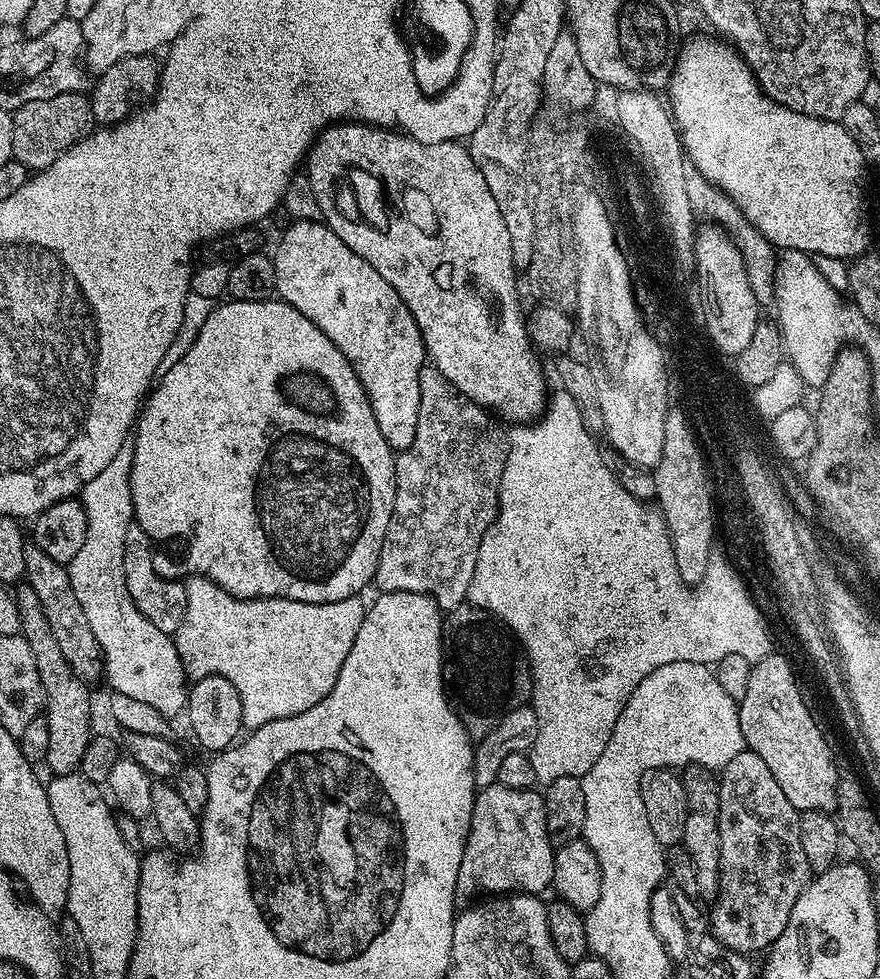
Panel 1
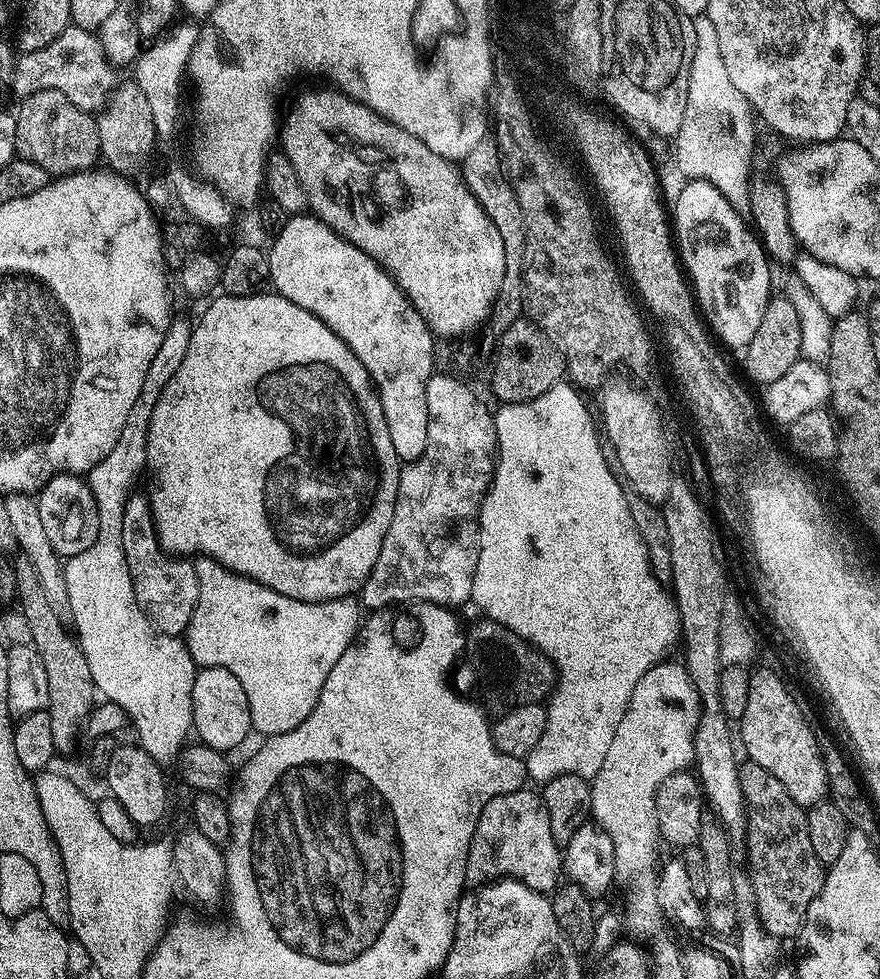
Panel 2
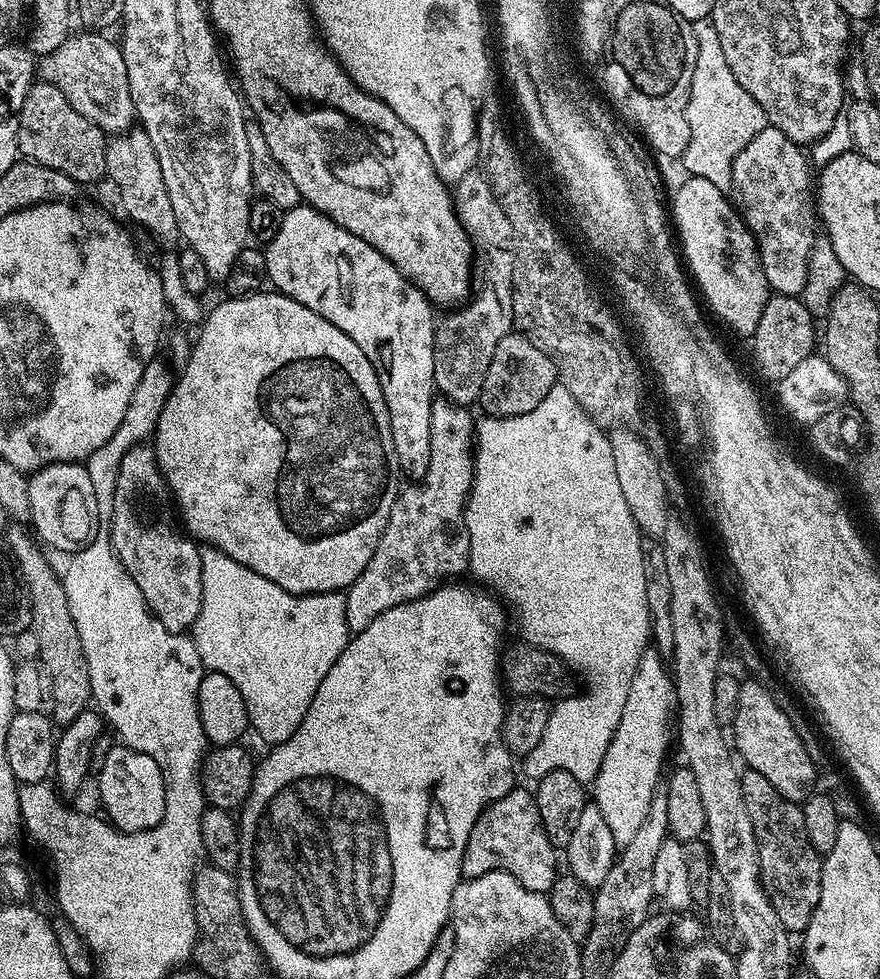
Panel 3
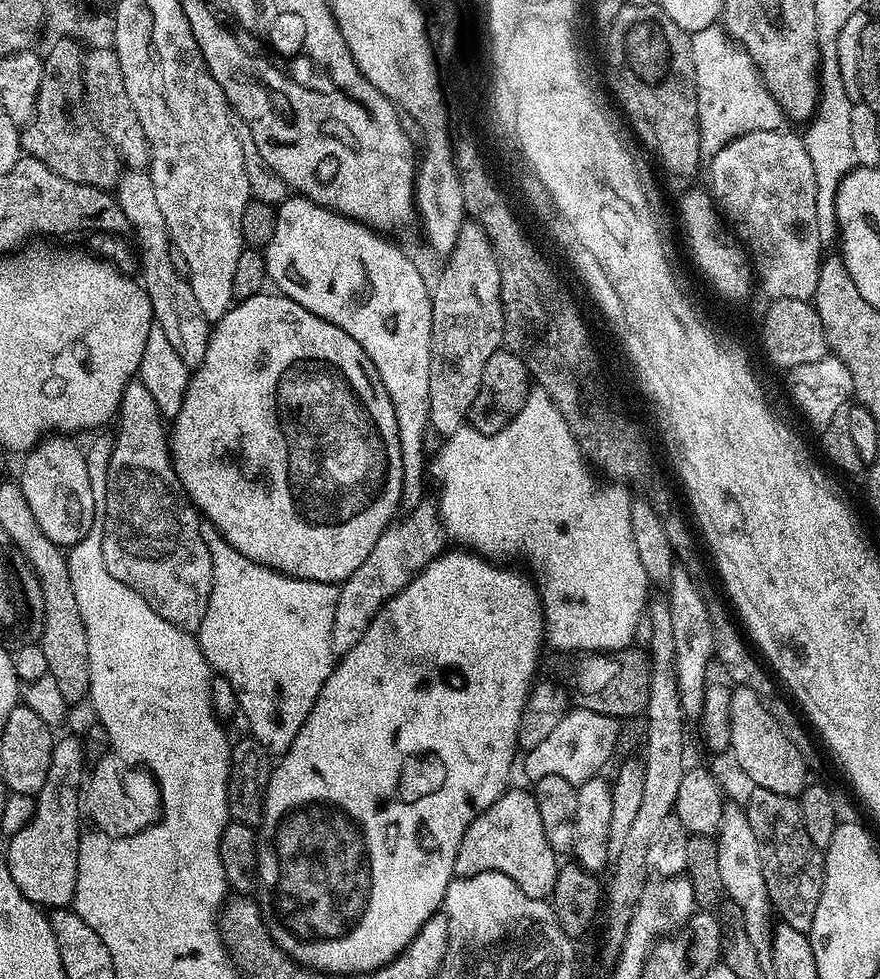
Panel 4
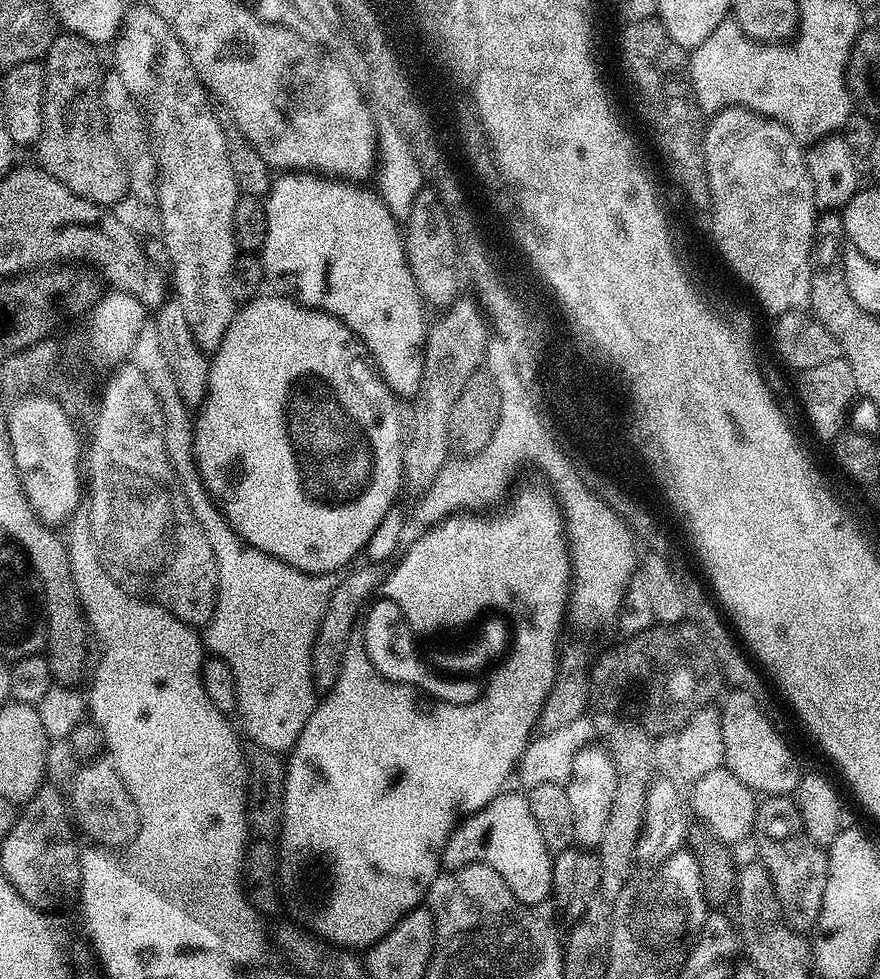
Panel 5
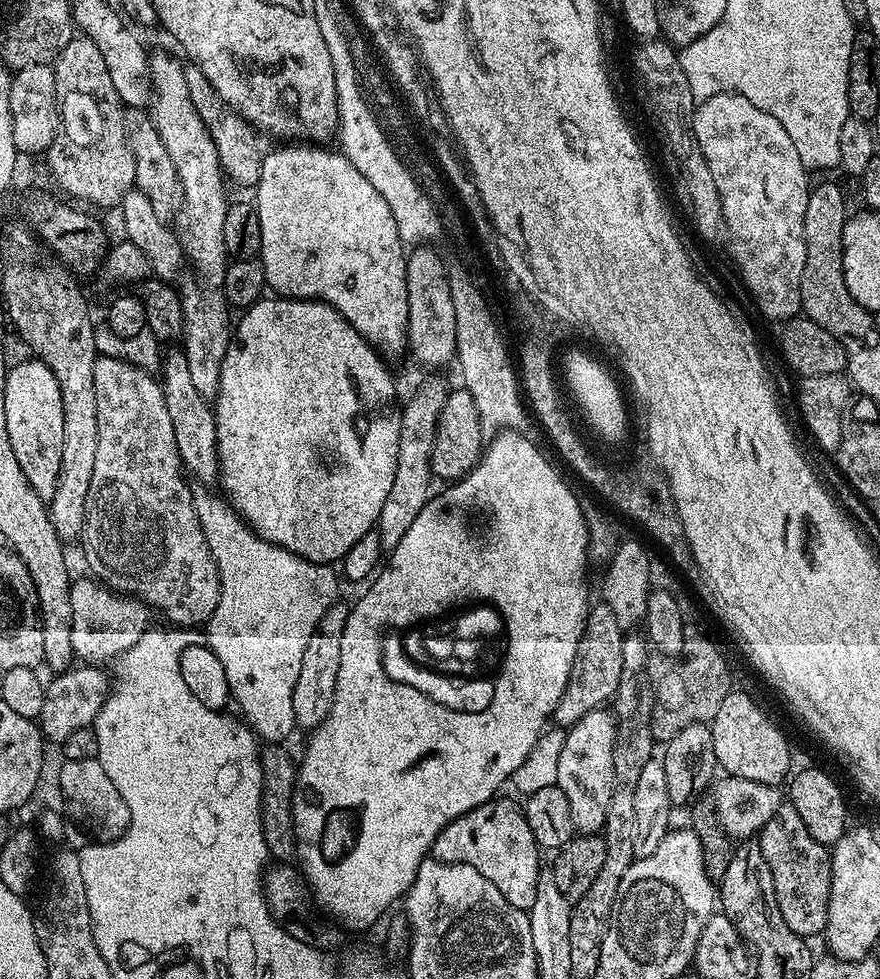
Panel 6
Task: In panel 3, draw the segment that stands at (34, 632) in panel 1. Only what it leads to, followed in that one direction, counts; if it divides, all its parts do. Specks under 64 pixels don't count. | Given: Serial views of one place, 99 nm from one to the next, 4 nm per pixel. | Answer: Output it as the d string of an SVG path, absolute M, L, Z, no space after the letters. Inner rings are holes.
M13 523L7 529L6 535L6 543L12 557L16 559L16 568L28 586L28 597L32 603L31 631L35 632L40 643L38 660L50 674L50 682L54 686L54 706L50 716L57 725L65 726L86 711L92 700L90 670L86 666L82 638L78 638L78 626L74 626L70 602L66 602L66 590L61 573L52 569L47 556L49 553L41 547L37 537L23 523Z

